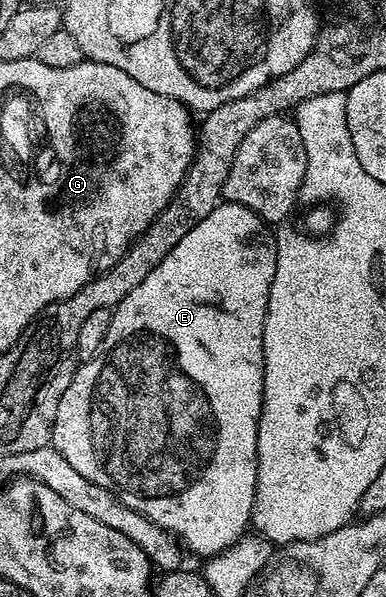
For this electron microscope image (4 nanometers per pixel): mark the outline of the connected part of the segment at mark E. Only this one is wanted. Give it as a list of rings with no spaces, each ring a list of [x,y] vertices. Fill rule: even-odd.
[[[228,202],[218,204],[215,210],[211,210],[211,214],[207,214],[207,218],[203,218],[203,222],[199,222],[199,226],[187,230],[187,234],[183,234],[183,238],[179,238],[179,246],[175,246],[175,250],[171,250],[171,254],[167,254],[167,258],[163,258],[163,262],[159,262],[159,266],[155,266],[151,270],[151,274],[147,274],[147,278],[143,278],[143,282],[139,282],[139,286],[135,286],[135,290],[131,290],[131,294],[127,294],[115,305],[111,318],[111,330],[107,330],[107,338],[103,342],[101,351],[84,361],[73,373],[71,386],[67,386],[67,390],[63,390],[63,398],[59,398],[59,411],[55,413],[52,447],[57,448],[59,454],[63,454],[63,458],[67,458],[67,462],[71,462],[71,466],[75,466],[75,470],[79,470],[79,474],[83,474],[83,478],[87,478],[91,482],[95,482],[95,486],[103,486],[108,492],[119,496],[124,504],[131,506],[131,510],[139,510],[139,514],[151,518],[151,522],[155,522],[163,530],[167,530],[170,536],[180,541],[188,551],[190,548],[195,555],[201,556],[200,558],[218,556],[220,552],[226,552],[236,540],[240,540],[242,536],[246,535],[253,519],[253,499],[257,493],[257,431],[263,406],[263,378],[265,377],[263,326],[267,314],[267,302],[271,294],[271,282],[275,278],[275,266],[277,265],[277,241],[274,233],[272,231],[269,233],[269,231],[271,231],[270,225],[251,210],[247,210],[247,206]]]

